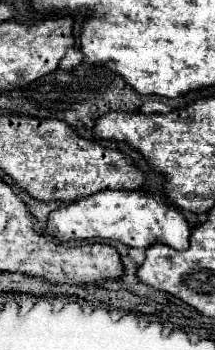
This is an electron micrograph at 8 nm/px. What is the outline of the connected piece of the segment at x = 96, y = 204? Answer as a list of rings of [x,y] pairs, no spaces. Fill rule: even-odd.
[[[107,189],[53,211],[47,221],[47,235],[59,243],[69,243],[73,239],[113,239],[127,247],[147,249],[155,243],[163,243],[177,251],[185,251],[189,247],[191,229],[183,213],[163,201],[145,197],[139,191]]]

